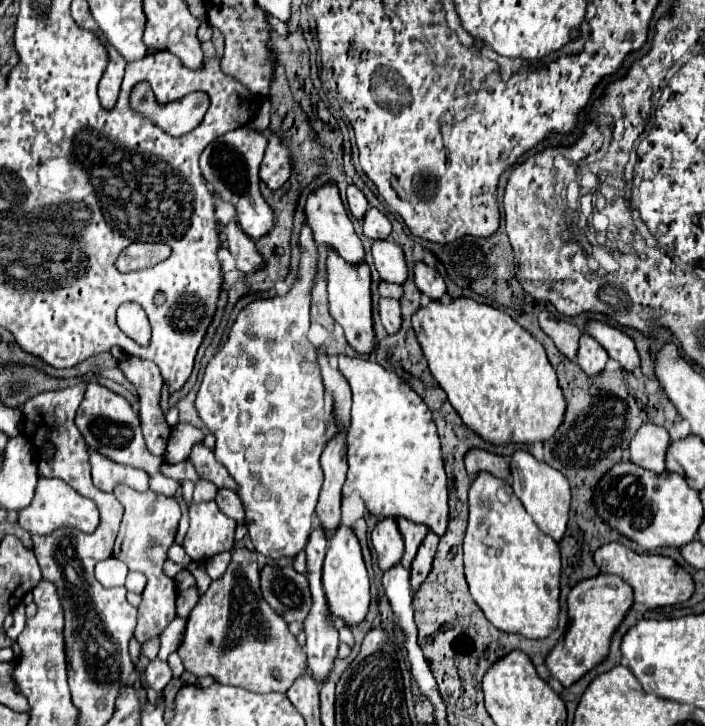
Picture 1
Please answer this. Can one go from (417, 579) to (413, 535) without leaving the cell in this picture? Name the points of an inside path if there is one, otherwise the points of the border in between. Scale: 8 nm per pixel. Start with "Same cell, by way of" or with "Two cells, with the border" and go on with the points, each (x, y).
Two cells, with the border (410, 570), (412, 561), (429, 532)

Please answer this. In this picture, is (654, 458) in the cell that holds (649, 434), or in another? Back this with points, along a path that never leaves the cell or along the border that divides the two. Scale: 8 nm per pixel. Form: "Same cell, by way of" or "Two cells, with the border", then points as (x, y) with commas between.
Same cell, by way of (647, 447)

